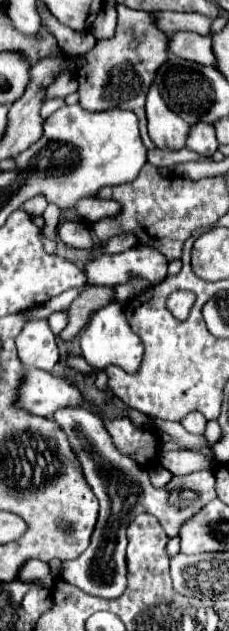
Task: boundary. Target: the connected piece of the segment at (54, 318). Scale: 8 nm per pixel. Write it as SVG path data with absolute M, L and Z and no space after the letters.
M54 312L50 318L48 318L48 324L50 324L50 330L54 334L60 334L62 328L66 326L66 312Z

